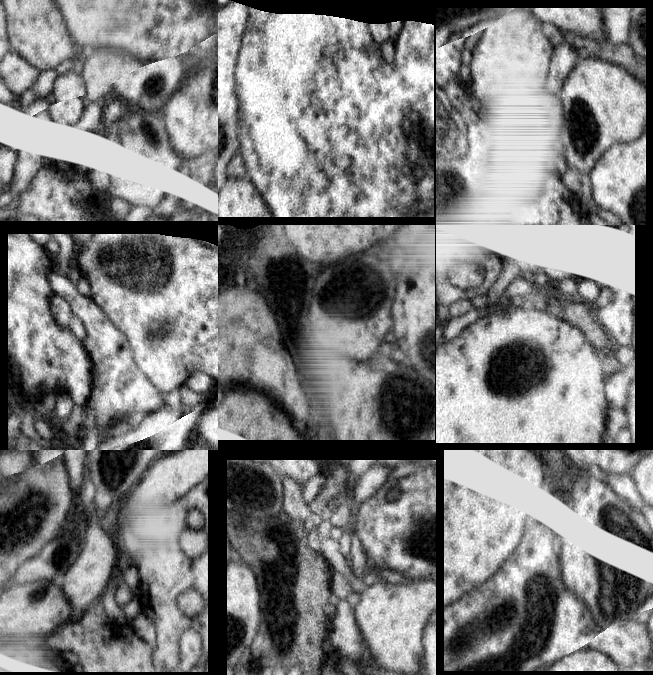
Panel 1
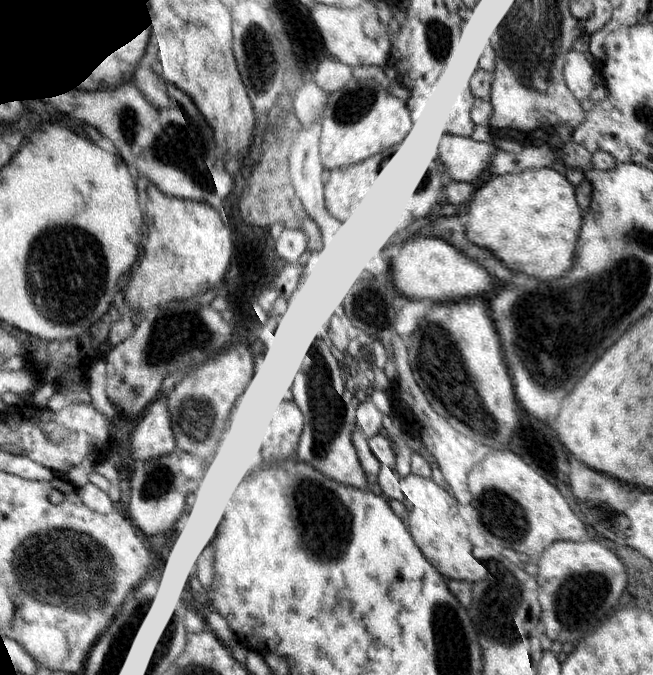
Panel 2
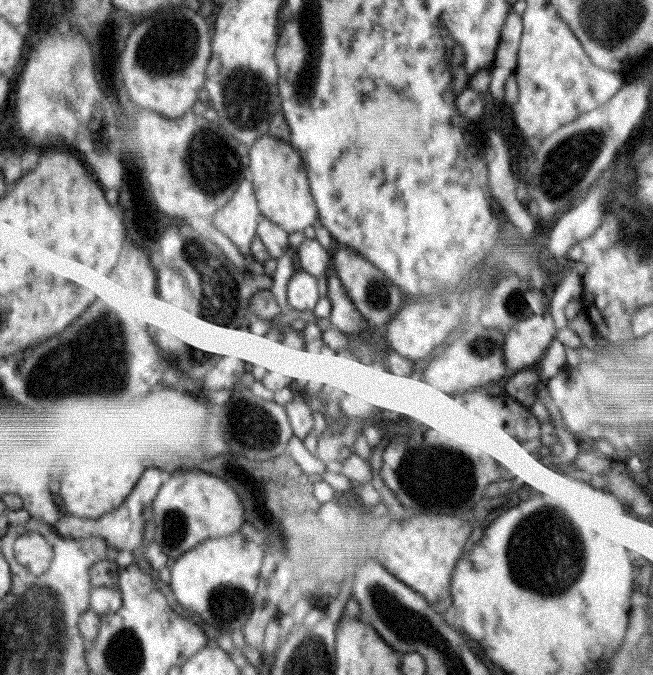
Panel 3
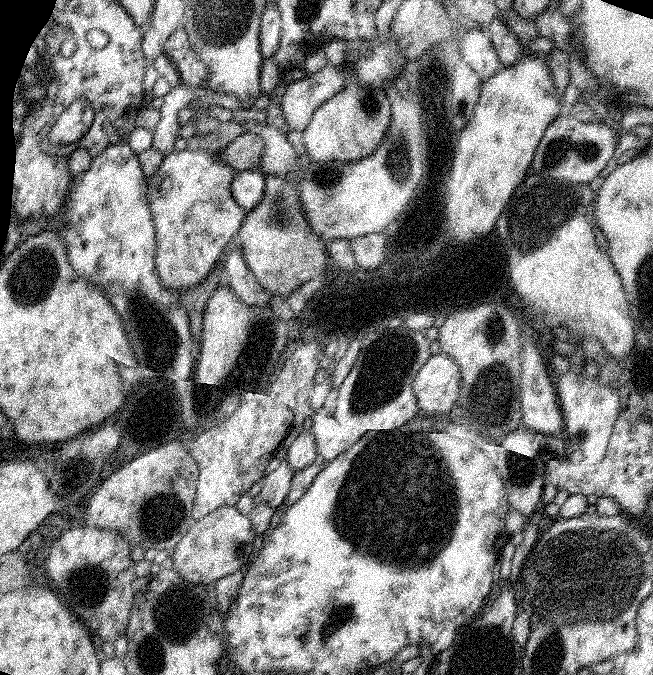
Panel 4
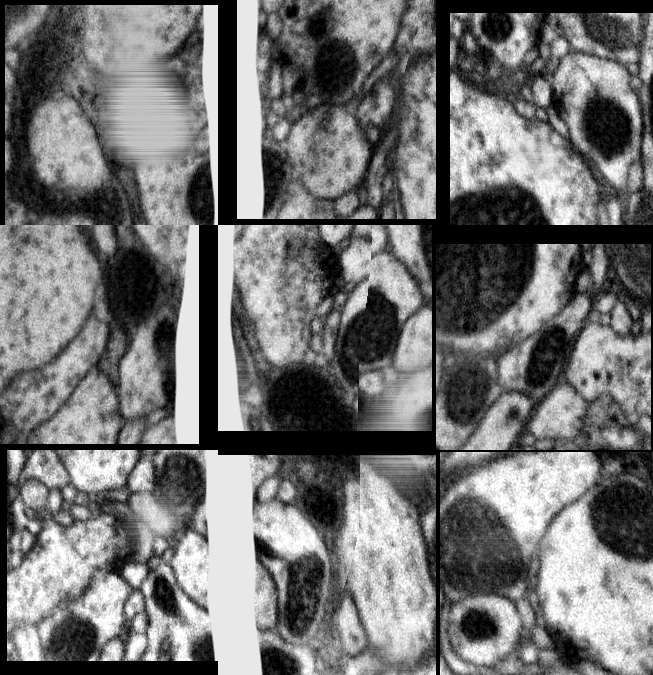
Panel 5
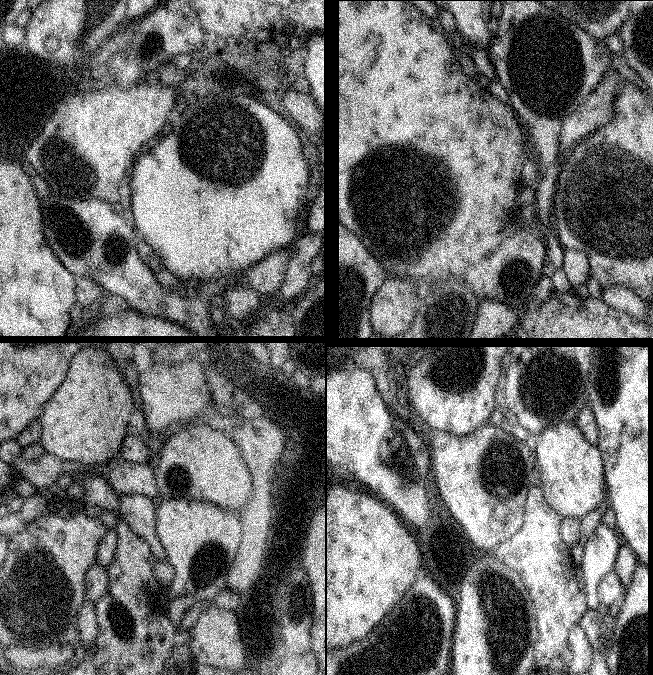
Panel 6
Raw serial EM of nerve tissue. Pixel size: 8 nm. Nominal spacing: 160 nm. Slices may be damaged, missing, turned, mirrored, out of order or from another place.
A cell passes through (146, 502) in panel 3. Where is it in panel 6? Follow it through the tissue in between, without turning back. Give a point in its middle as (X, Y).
(138, 512)

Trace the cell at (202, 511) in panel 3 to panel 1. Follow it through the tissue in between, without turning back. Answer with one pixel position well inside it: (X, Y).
(602, 102)

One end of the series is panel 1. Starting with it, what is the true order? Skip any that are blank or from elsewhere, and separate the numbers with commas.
1, 3, 2, 6, 4, 5

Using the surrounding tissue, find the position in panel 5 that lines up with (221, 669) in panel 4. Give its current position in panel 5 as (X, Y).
(382, 38)

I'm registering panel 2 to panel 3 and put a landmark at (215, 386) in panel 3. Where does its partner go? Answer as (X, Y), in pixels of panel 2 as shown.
(414, 320)

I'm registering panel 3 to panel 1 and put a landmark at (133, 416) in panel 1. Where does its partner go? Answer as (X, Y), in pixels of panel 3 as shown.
(572, 111)

